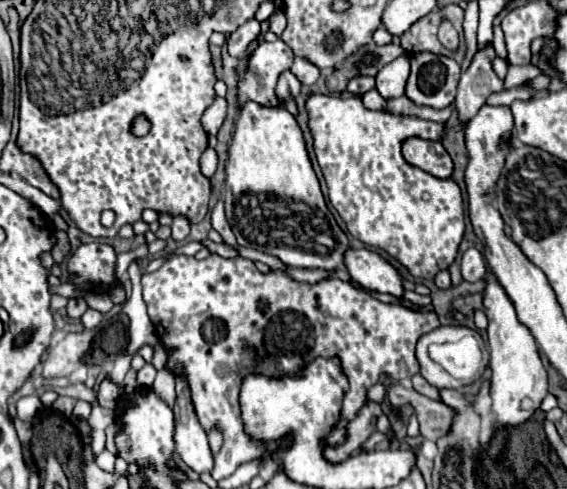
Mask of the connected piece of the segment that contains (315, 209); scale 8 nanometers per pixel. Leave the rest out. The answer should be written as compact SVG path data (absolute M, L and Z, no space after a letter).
M287 70L279 76L275 90L277 90L279 106L251 106L251 102L245 102L237 114L235 130L227 144L225 194L223 194L225 214L241 246L279 256L287 266L293 266L293 268L331 270L343 264L343 252L349 248L349 242L345 232L337 228L331 212L325 206L319 180L313 172L313 166L305 148L303 130L299 128L295 116L287 112L287 108L283 106L287 100L295 98L301 92L301 82Z

